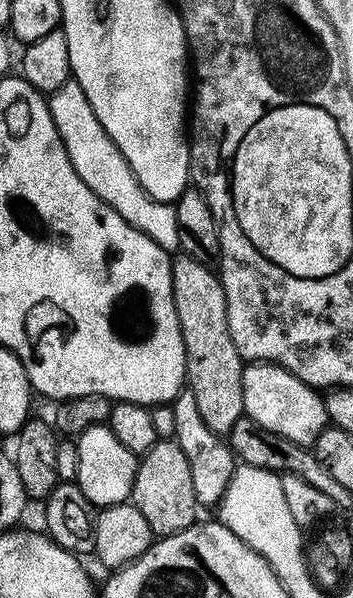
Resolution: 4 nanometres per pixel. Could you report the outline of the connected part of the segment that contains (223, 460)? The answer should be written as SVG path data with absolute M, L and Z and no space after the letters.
M184 390L171 404L173 418L177 425L173 439L179 443L193 474L193 494L196 505L214 509L223 500L225 490L233 478L237 467L237 457L230 443L222 435L215 433L205 424L197 408L197 401L190 390Z

